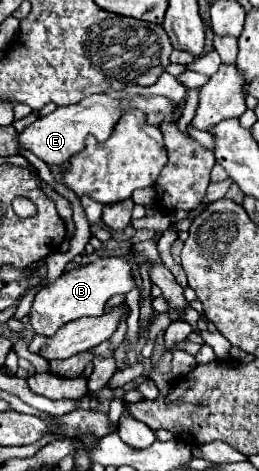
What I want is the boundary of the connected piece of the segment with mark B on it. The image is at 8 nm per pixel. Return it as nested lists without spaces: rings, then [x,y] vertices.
[[[100,257],[96,263],[88,263],[74,271],[64,271],[56,281],[46,285],[34,299],[28,313],[30,325],[36,335],[52,337],[62,325],[80,317],[98,317],[104,313],[104,305],[118,293],[128,293],[134,287],[130,263],[118,257]]]

